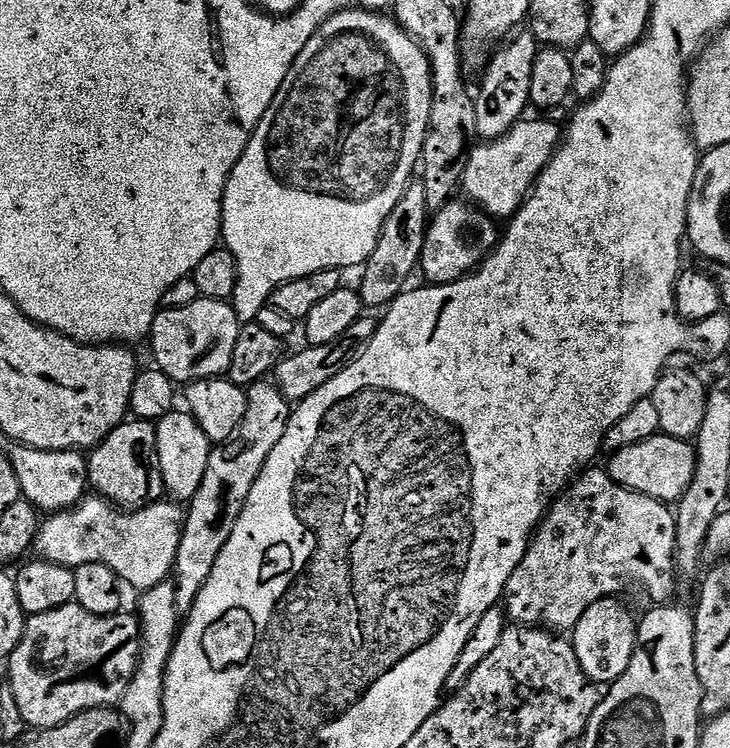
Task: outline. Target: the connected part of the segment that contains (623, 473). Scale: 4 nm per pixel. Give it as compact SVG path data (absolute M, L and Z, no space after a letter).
M657 434L646 438L646 442L638 442L638 446L626 446L626 450L613 452L607 459L607 474L614 482L618 482L618 486L672 506L680 501L690 486L696 465L696 449L687 440Z

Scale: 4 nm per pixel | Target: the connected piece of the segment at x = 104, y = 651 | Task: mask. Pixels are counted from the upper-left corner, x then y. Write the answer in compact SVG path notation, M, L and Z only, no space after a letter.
M75 602L62 606L58 610L50 610L46 614L27 617L22 634L22 642L14 650L14 654L6 662L8 668L8 680L12 683L12 700L16 703L19 719L32 730L43 730L46 728L57 728L60 724L65 724L70 718L74 718L79 712L88 712L91 708L111 708L119 705L126 694L126 686L130 686L132 675L136 673L136 667L140 661L140 621L135 615L124 616L117 614L114 616L98 616L90 614L81 604Z

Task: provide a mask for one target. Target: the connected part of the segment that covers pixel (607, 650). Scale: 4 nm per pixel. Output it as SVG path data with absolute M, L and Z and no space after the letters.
M616 598L599 600L582 614L575 628L570 633L572 649L578 654L578 662L588 679L597 686L611 686L622 674L626 674L626 666L630 666L630 658L634 658L636 645L637 617L631 616L620 605Z

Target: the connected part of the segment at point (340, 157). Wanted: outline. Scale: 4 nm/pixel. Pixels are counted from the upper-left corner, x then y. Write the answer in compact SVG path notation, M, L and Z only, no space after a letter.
M359 6L347 8L345 12L336 12L306 42L306 50L298 54L294 66L290 66L290 74L286 74L286 82L278 90L274 102L270 102L270 110L258 122L242 158L238 158L238 166L230 174L224 191L224 226L222 244L230 254L234 254L234 262L238 266L238 284L234 286L234 307L238 318L254 322L261 308L271 301L274 290L294 278L306 278L323 268L359 269L374 254L374 246L380 237L386 218L390 218L390 210L398 206L398 198L413 183L422 154L422 142L426 138L426 130L430 122L430 102L432 101L432 71L426 54L412 37L405 34L404 29L395 19L379 12L366 12Z

